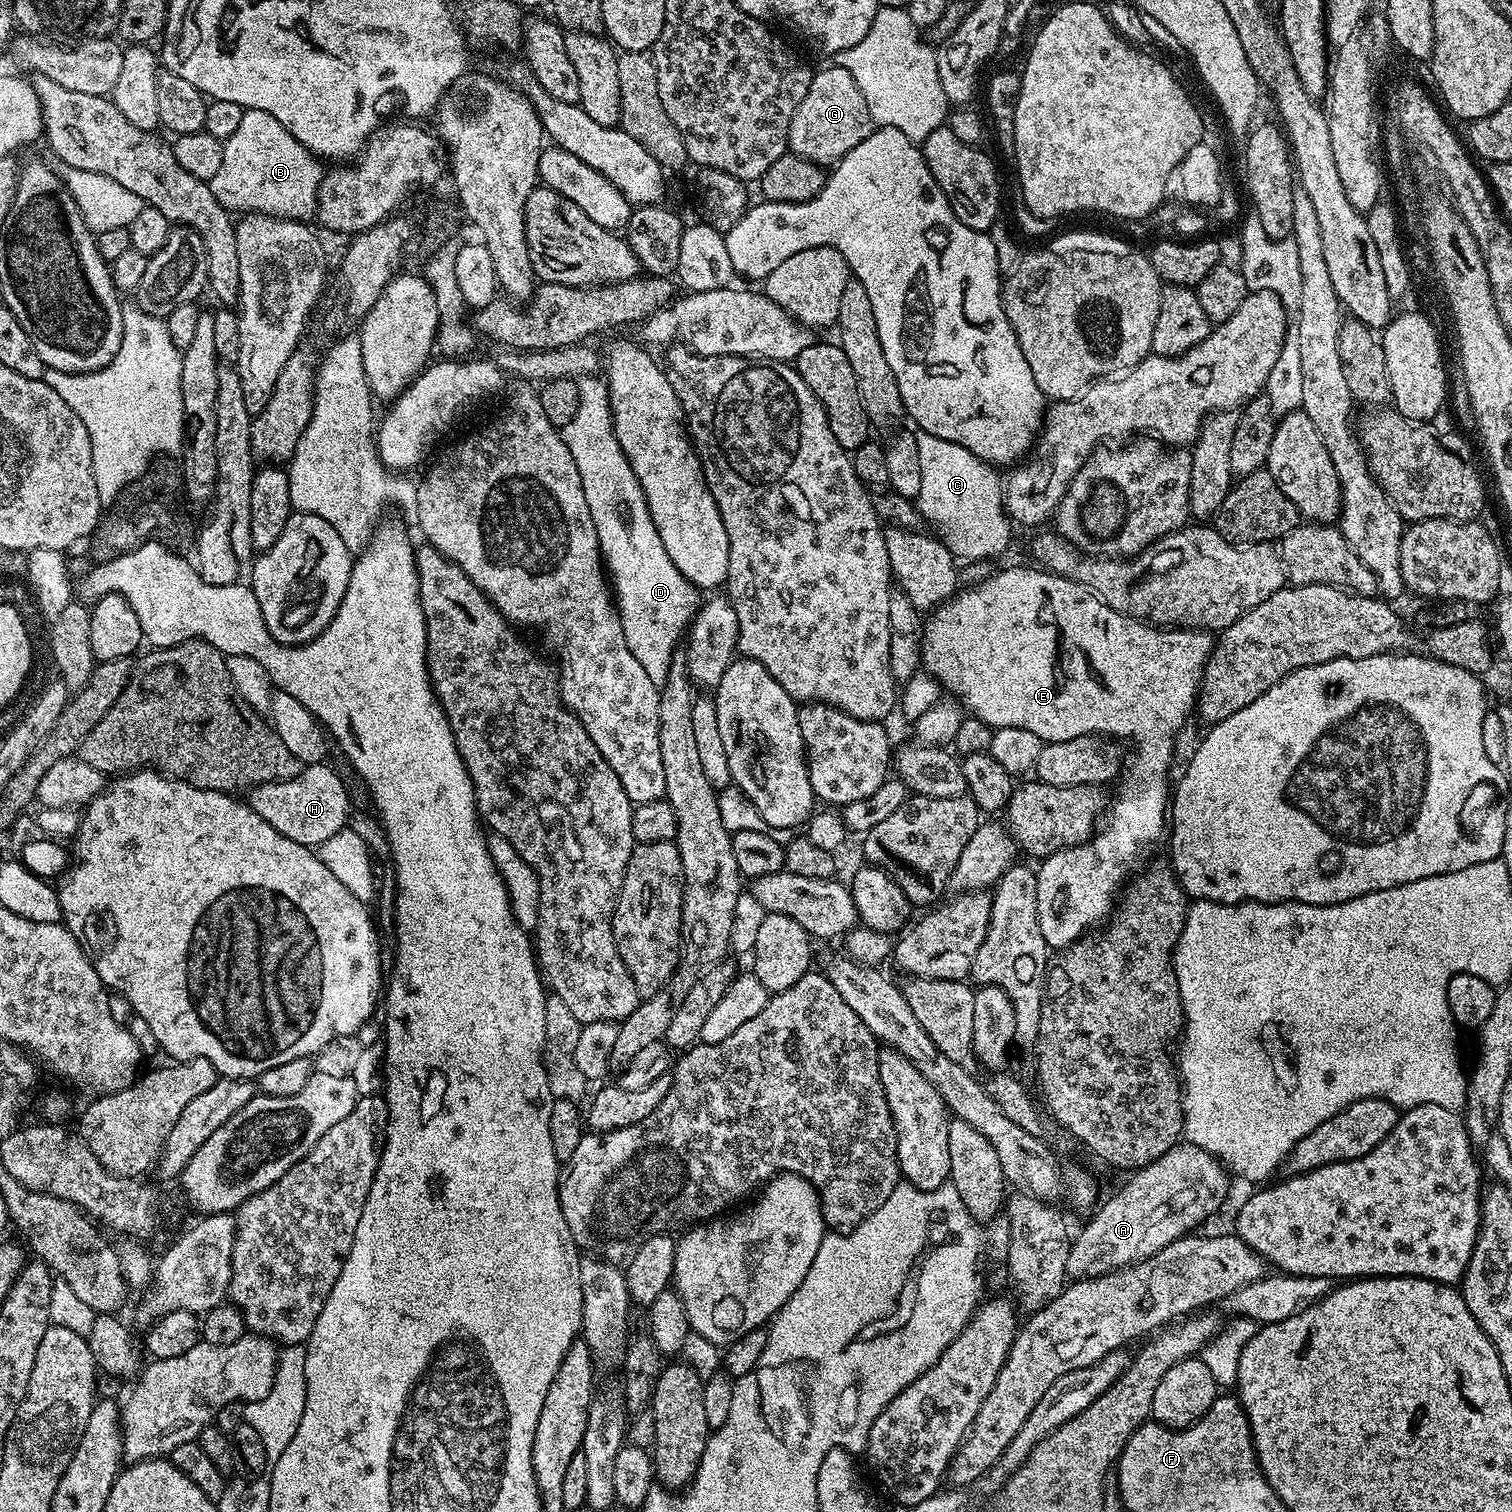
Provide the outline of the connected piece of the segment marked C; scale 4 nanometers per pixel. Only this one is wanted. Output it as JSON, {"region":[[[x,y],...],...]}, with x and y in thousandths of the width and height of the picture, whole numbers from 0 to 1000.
{"region":[[[609,285],[605,286],[605,290],[607,308],[610,308],[610,321],[607,321],[604,333],[609,342],[620,349],[618,351],[624,355],[630,368],[648,370],[650,368],[660,367],[666,361],[670,349],[664,338],[663,315],[659,313],[661,312],[642,300],[642,298],[626,292],[626,290],[618,290],[618,287]]]}

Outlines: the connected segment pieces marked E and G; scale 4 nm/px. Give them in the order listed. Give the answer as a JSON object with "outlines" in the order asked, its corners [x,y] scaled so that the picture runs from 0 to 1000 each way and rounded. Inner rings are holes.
{"outlines":[[[[682,374],[683,376],[664,376],[662,378],[659,378],[657,381],[653,381],[651,384],[649,385],[646,389],[640,389],[638,390],[633,391],[632,394],[630,394],[626,399],[622,399],[621,402],[616,403],[615,407],[610,411],[610,413],[610,423],[608,425],[608,436],[610,437],[610,444],[614,444],[618,449],[620,450],[618,452],[621,453],[622,456],[625,455],[625,458],[629,459],[642,473],[646,474],[649,478],[652,478],[655,481],[658,483],[660,481],[673,481],[673,483],[681,483],[681,485],[687,485],[687,488],[692,491],[696,492],[697,491],[705,491],[708,488],[716,488],[716,487],[724,487],[726,488],[731,488],[730,487],[739,487],[741,489],[749,489],[751,491],[751,500],[749,500],[747,503],[745,503],[745,507],[743,509],[742,513],[740,514],[741,516],[741,524],[739,526],[736,529],[735,528],[734,534],[731,536],[729,540],[729,546],[726,547],[725,550],[723,550],[722,556],[719,558],[711,558],[709,561],[703,561],[700,562],[696,566],[691,566],[687,569],[688,574],[685,577],[685,596],[687,597],[687,612],[689,612],[689,620],[692,620],[694,628],[700,628],[706,627],[707,624],[710,624],[711,622],[715,621],[718,618],[722,617],[722,614],[724,611],[729,612],[731,609],[733,608],[734,604],[736,603],[737,599],[739,597],[739,591],[744,587],[745,583],[752,576],[751,573],[753,573],[754,569],[757,569],[762,563],[765,561],[765,558],[767,555],[771,555],[771,553],[771,538],[774,534],[774,516],[772,519],[772,507],[775,505],[775,497],[778,495],[778,486],[783,481],[783,478],[786,476],[786,473],[789,473],[791,468],[791,461],[794,456],[794,449],[796,447],[796,441],[799,438],[799,435],[802,433],[803,428],[803,423],[798,417],[796,417],[789,417],[788,415],[768,415],[767,414],[763,414],[758,413],[755,410],[751,410],[747,407],[743,407],[739,403],[737,403],[734,401],[731,401],[731,398],[729,398],[725,394],[717,390],[717,388],[713,385],[710,384],[706,384],[702,381],[698,381],[696,378],[692,378],[688,377],[687,375]]],[[[548,44],[538,50],[536,60],[533,60],[533,65],[530,65],[530,70],[525,73],[521,97],[526,103],[543,110],[552,110],[577,87],[577,76],[573,70],[573,65],[570,65],[570,60],[567,60],[567,54],[565,54],[560,46]]]]}

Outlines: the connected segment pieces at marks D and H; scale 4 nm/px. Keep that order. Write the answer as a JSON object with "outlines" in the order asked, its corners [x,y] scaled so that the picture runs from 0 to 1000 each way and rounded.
{"outlines":[[[[396,248],[385,249],[380,253],[382,258],[382,271],[372,284],[374,298],[377,298],[380,308],[382,308],[382,316],[385,316],[385,327],[388,327],[388,335],[390,335],[390,343],[393,343],[393,348],[396,351],[398,370],[406,388],[407,401],[410,405],[411,417],[414,419],[414,427],[417,433],[422,435],[422,438],[425,443],[427,443],[430,451],[438,454],[442,448],[444,433],[450,428],[454,416],[464,399],[464,394],[450,379],[448,374],[443,372],[443,366],[440,366],[440,361],[438,361],[438,356],[435,356],[435,351],[433,351],[433,343],[430,343],[427,327],[407,289],[401,251]]],[[[214,504],[199,507],[198,511],[191,516],[171,519],[163,524],[163,531],[171,540],[176,541],[184,552],[189,552],[192,557],[204,560],[211,560],[216,557],[216,554],[221,554],[221,552],[228,550],[231,542],[231,530],[228,521]]]]}

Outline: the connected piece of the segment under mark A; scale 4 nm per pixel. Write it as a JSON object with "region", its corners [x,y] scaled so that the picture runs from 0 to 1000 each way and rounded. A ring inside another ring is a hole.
{"region":[[[785,755],[776,757],[771,763],[762,767],[757,772],[751,773],[747,778],[749,778],[731,796],[729,794],[720,804],[723,804],[718,808],[717,813],[712,817],[711,815],[705,832],[706,843],[710,847],[720,847],[722,844],[730,844],[740,839],[745,839],[747,836],[766,829],[766,827],[774,824],[774,821],[790,815],[796,807],[800,806],[809,798],[813,781],[813,776],[804,765]]]}

